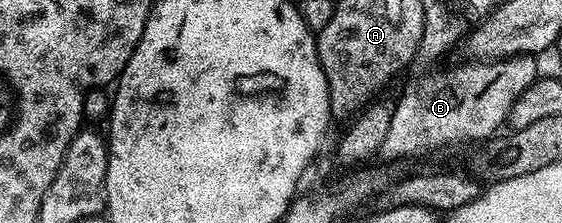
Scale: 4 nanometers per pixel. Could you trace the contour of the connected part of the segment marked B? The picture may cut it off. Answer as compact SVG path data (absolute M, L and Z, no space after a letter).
M518 55L516 57L506 57L504 59L489 59L486 60L484 63L477 63L481 65L461 65L458 67L458 69L449 69L446 71L446 73L417 73L414 75L413 78L409 81L409 86L405 89L405 94L402 95L401 98L396 98L395 104L393 106L393 114L391 115L391 127L387 127L387 139L383 139L383 143L381 144L379 153L380 156L385 156L387 160L389 161L397 161L400 159L400 157L425 157L428 155L428 153L433 153L436 151L436 149L445 149L448 147L448 145L461 145L464 143L464 141L479 141L478 143L484 142L486 139L492 138L494 134L497 132L496 129L500 127L502 124L503 126L506 124L506 121L509 117L509 111L511 107L514 105L514 103L519 99L519 95L523 95L523 91L527 91L527 87L531 87L533 85L533 82L537 80L539 76L539 70L537 70L537 61L538 58L533 55Z

